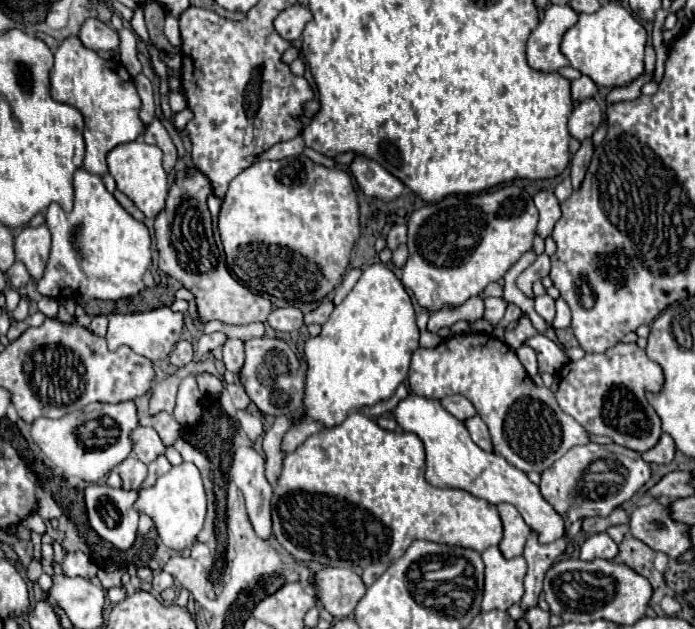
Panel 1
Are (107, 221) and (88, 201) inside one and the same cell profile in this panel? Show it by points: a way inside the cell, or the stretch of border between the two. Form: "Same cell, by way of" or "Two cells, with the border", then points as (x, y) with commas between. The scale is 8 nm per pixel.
Same cell, by way of (98, 212)

